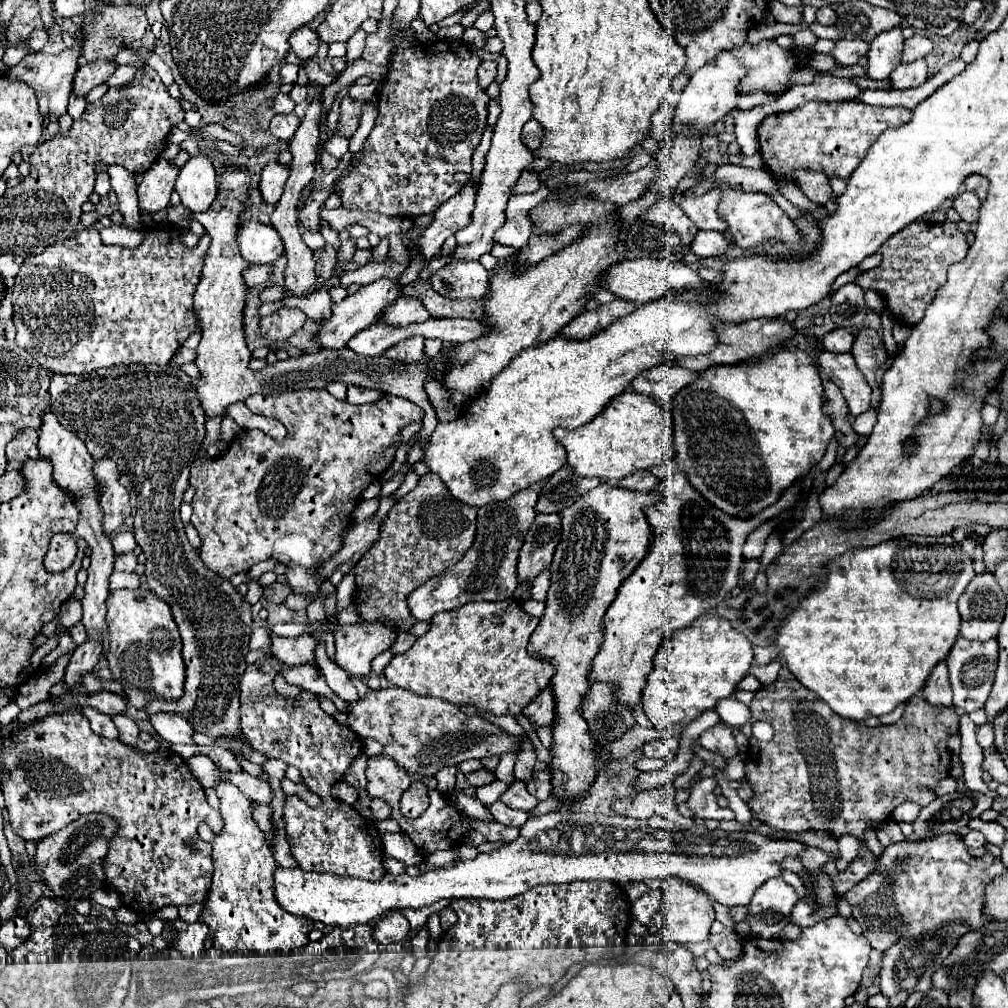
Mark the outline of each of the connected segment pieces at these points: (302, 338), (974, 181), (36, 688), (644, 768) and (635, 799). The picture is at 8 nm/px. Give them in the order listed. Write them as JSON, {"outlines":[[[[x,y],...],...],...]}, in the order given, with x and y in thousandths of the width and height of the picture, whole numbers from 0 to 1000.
{"outlines":[[[[305,315],[303,317],[303,323],[301,323],[301,327],[297,327],[297,331],[291,331],[289,335],[287,335],[287,341],[289,343],[295,343],[295,345],[299,345],[299,348],[303,350],[313,350],[315,349],[318,345],[314,339],[313,339],[310,333],[314,329],[314,319],[313,317],[309,317],[309,315]]],[[[961,175],[961,177],[957,179],[957,187],[963,188],[963,190],[967,190],[967,192],[971,194],[971,198],[975,200],[975,198],[979,196],[981,181],[979,181],[979,177],[975,177],[975,175]]],[[[68,649],[61,651],[53,659],[53,663],[49,665],[49,669],[43,669],[43,671],[39,671],[39,673],[35,673],[35,675],[31,673],[31,675],[27,675],[25,679],[21,679],[19,685],[15,685],[15,696],[19,698],[21,704],[27,704],[29,700],[39,698],[39,696],[43,696],[43,694],[49,692],[49,683],[51,683],[53,679],[61,677],[61,673],[63,673],[62,664],[63,664],[64,668],[68,653],[70,653]]],[[[636,750],[636,752],[630,756],[630,762],[636,764],[636,766],[646,766],[646,764],[656,764],[660,758],[662,758],[660,754],[642,754],[642,752]]],[[[656,780],[650,784],[642,784],[642,786],[632,786],[630,790],[610,794],[606,798],[606,804],[614,810],[624,810],[624,812],[658,810],[672,819],[684,821],[688,817],[688,813],[674,808],[672,800],[666,794],[666,788],[668,788],[668,782],[664,782],[664,780]]]]}

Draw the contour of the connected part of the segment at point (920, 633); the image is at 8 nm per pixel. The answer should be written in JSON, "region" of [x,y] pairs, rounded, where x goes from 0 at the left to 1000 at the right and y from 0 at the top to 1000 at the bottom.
{"region":[[[906,532],[902,534],[890,534],[890,536],[882,536],[876,538],[872,542],[864,542],[864,544],[856,544],[856,546],[848,546],[846,550],[828,554],[822,563],[820,563],[822,571],[820,571],[820,581],[809,585],[805,591],[801,591],[791,605],[787,605],[777,621],[773,623],[771,629],[771,637],[769,641],[773,643],[773,649],[779,653],[781,663],[785,665],[785,669],[803,685],[807,685],[809,688],[813,688],[826,706],[830,706],[836,712],[842,714],[858,714],[860,710],[876,710],[888,704],[888,700],[898,698],[902,692],[906,692],[920,677],[926,661],[932,655],[938,655],[938,651],[941,649],[943,641],[947,639],[949,631],[951,631],[951,623],[953,623],[953,611],[949,607],[949,595],[955,589],[957,581],[963,577],[963,573],[967,571],[965,565],[965,556],[961,554],[961,550],[951,544],[951,542],[938,542],[938,540],[928,540],[928,542],[920,542],[920,540],[912,540]]]}

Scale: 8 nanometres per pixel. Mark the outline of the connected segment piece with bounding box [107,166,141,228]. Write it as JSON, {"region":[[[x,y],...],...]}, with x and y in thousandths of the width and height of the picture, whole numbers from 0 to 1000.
{"region":[[[108,165],[106,173],[110,175],[110,187],[118,196],[118,208],[122,210],[126,224],[136,226],[136,222],[140,222],[140,214],[138,214],[138,200],[134,188],[136,183],[132,175],[122,165]]]}

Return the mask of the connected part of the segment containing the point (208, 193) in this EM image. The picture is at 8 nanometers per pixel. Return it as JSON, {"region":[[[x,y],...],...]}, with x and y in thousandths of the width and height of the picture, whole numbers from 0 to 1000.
{"region":[[[203,155],[188,157],[180,165],[174,188],[186,208],[191,212],[205,210],[215,194],[215,171],[211,161]]]}

